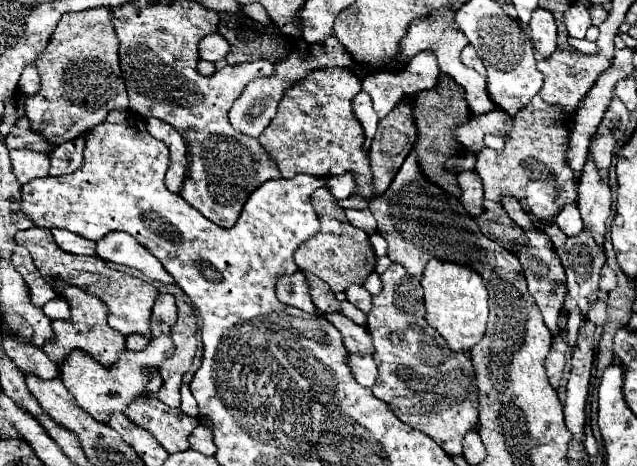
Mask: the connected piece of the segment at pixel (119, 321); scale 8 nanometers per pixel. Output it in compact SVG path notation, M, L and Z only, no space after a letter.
M32 227L26 231L18 231L16 243L24 245L30 251L34 265L38 267L38 271L42 273L42 277L48 283L54 277L62 277L68 285L76 285L76 287L100 297L108 305L108 323L112 329L116 329L124 335L136 333L142 337L150 337L150 313L152 313L152 305L158 297L158 291L150 283L140 281L136 277L130 277L126 273L120 273L120 271L108 267L98 257L80 257L80 255L72 255L72 253L62 251L60 247L56 247L54 237L48 229Z

